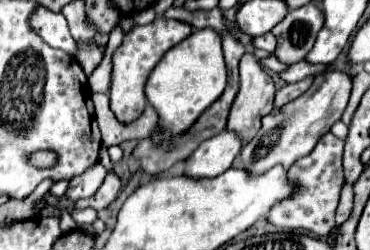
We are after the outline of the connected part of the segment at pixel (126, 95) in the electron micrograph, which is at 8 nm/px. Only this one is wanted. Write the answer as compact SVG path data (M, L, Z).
M156 16L154 22L146 26L134 26L130 32L124 34L122 44L112 54L112 78L110 78L110 92L108 92L110 108L120 122L132 122L144 112L148 104L144 96L146 78L160 62L160 58L166 54L166 50L170 50L190 34L192 34L192 26L188 26L186 22L168 20L162 16Z

